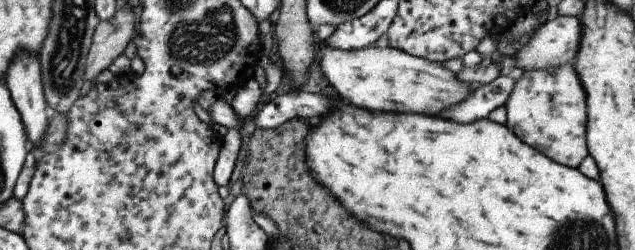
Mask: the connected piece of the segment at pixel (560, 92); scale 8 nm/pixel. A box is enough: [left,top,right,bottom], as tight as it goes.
[504,64,589,169]

